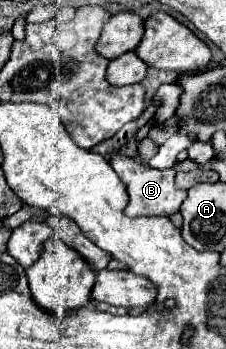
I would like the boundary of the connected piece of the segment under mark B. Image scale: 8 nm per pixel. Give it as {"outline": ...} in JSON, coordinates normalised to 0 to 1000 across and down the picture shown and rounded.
{"outline":[[[527,436],[491,441],[482,464],[562,533],[562,556],[571,556],[571,585],[553,596],[562,619],[757,619],[757,613],[792,607],[827,550],[792,544],[774,533],[774,499],[783,493],[765,481],[757,487],[686,487],[686,481],[624,470],[571,447],[527,441]]]}

